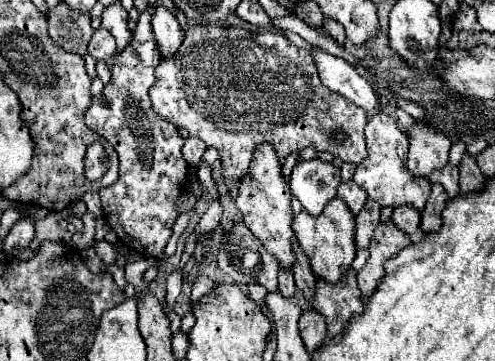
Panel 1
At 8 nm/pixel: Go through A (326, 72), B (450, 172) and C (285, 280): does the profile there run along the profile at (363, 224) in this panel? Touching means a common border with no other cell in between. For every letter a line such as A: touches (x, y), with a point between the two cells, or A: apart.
A: apart
B: apart
C: apart

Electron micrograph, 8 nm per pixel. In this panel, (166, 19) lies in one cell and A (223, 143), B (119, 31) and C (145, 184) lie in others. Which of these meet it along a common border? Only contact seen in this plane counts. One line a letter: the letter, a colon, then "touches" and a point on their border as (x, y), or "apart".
A: touches (178, 47)
B: apart
C: touches (154, 36)

